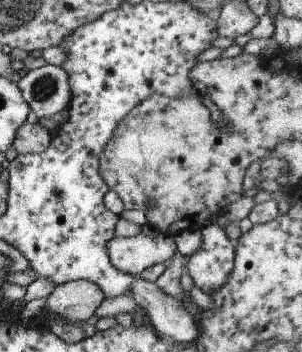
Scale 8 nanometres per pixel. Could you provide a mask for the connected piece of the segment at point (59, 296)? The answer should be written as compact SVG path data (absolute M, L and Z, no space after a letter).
M73 280L54 286L44 307L71 323L84 324L95 313L104 295L92 281Z

